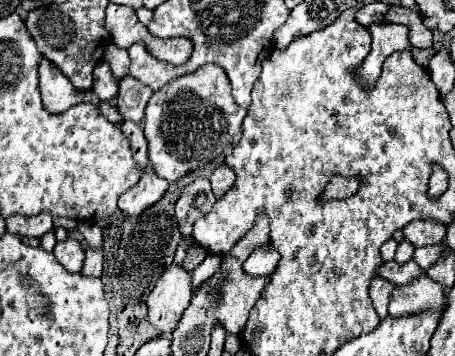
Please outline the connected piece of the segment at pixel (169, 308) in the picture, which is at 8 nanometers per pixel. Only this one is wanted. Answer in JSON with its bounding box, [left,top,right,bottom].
[147,264,191,338]

